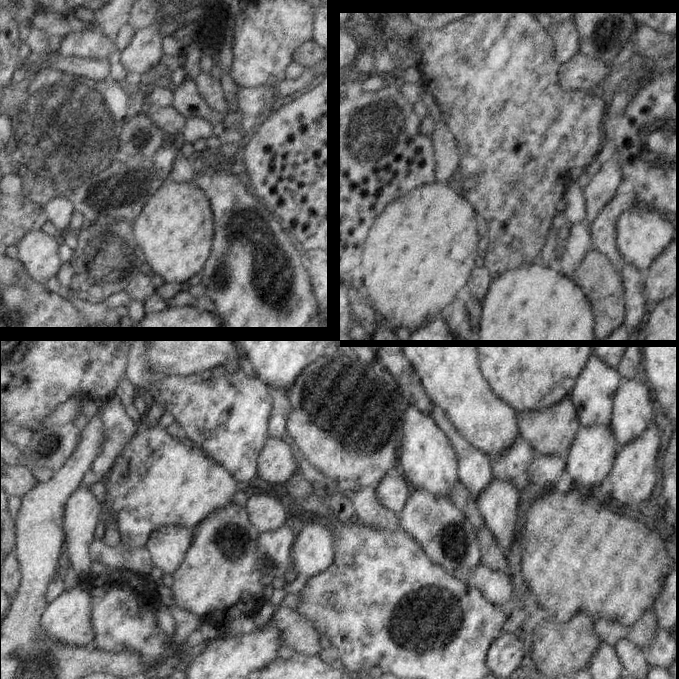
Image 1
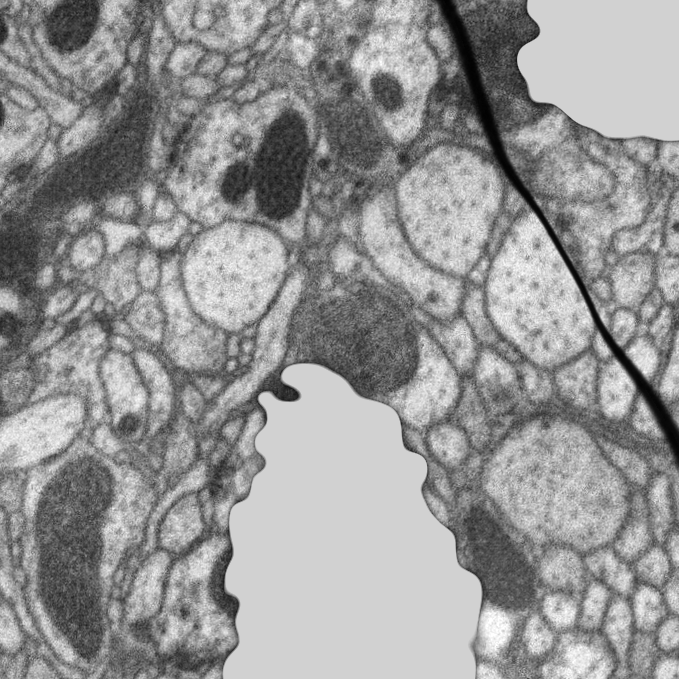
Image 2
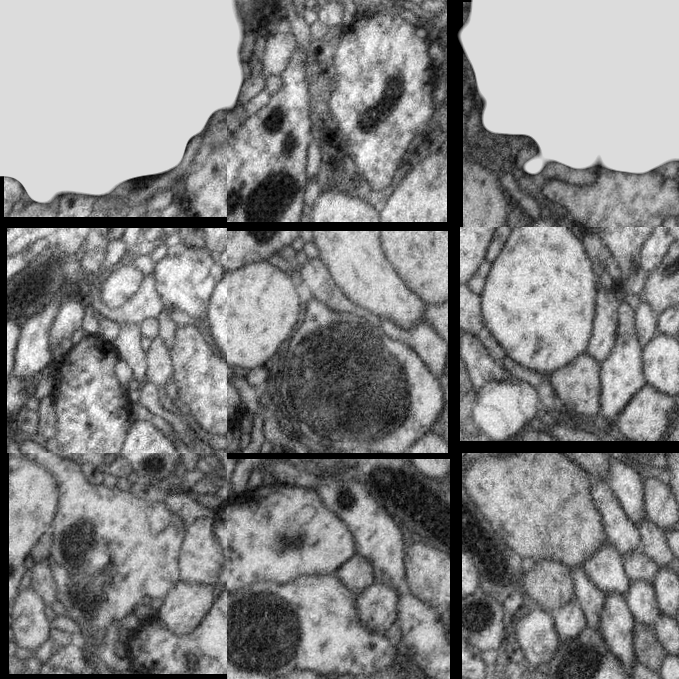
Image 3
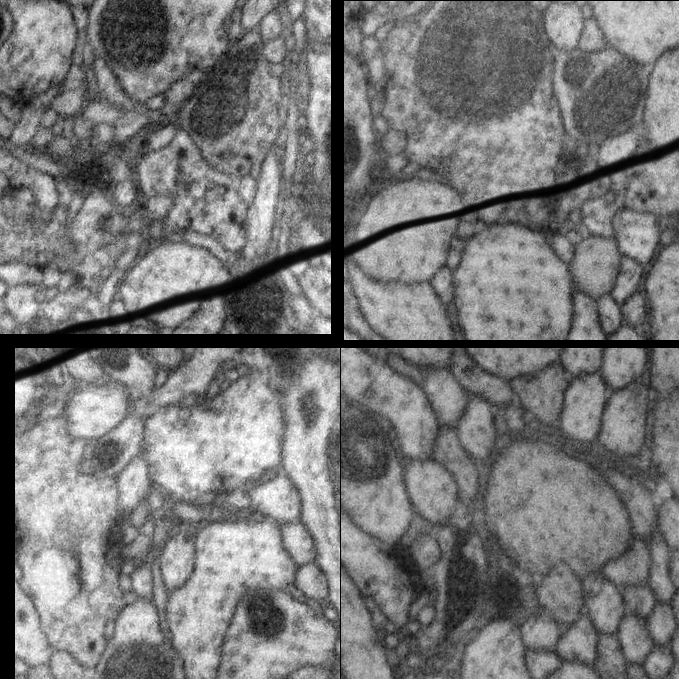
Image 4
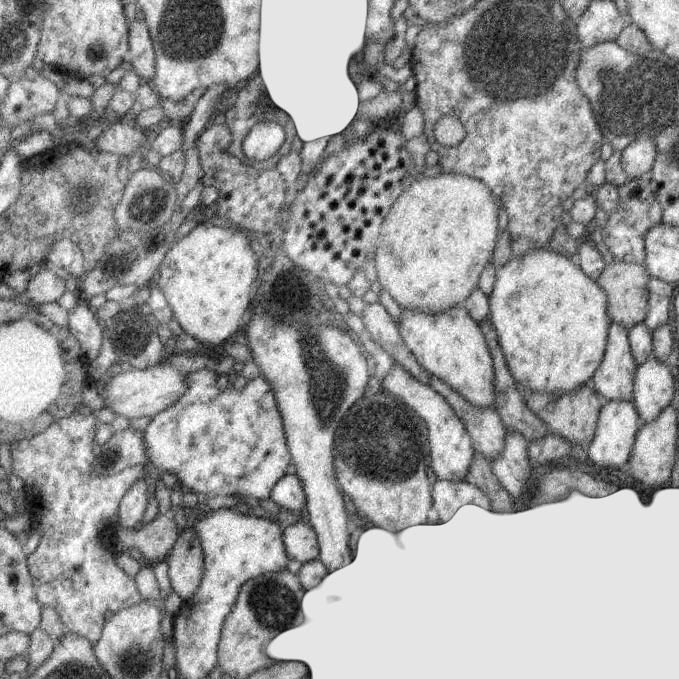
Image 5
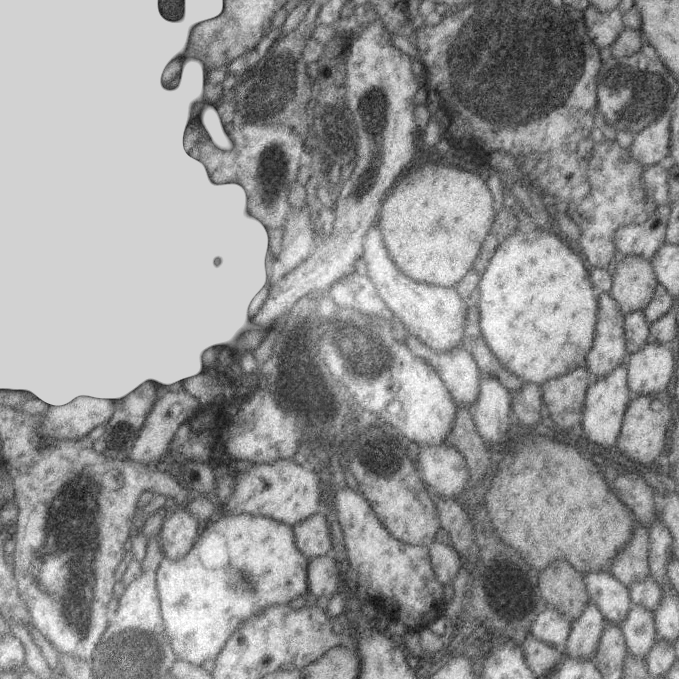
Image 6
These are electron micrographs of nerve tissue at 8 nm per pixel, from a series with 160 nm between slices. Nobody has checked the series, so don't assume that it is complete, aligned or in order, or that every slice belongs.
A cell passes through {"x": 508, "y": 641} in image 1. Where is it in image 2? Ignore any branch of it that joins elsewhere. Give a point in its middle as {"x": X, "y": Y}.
{"x": 560, "y": 610}

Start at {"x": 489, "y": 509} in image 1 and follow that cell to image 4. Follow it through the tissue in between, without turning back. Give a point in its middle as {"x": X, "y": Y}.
{"x": 475, "y": 429}

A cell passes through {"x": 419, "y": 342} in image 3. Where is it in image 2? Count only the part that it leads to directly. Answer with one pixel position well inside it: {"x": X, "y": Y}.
{"x": 457, "y": 339}

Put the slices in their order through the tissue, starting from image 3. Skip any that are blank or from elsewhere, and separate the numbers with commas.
3, 2, 6, 4, 5, 1

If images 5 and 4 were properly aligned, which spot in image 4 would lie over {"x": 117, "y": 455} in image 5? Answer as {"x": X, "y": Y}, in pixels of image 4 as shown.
{"x": 106, "y": 467}

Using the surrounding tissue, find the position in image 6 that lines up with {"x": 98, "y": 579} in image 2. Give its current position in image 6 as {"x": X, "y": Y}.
{"x": 97, "y": 580}

